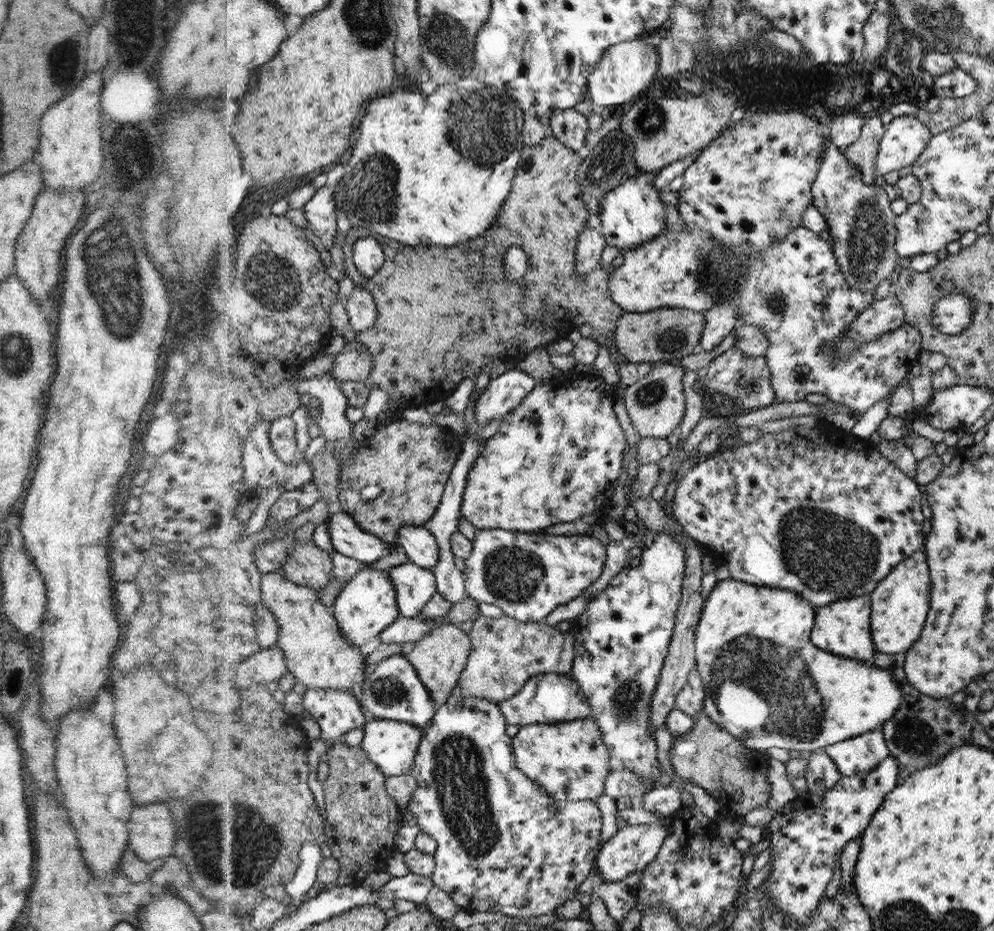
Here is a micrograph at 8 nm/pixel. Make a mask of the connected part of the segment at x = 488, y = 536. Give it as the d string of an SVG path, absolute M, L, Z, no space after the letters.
M481 529L475 533L473 550L465 560L469 595L478 603L486 602L498 606L507 616L523 623L537 623L546 619L560 604L566 604L580 596L593 582L598 580L606 560L606 547L598 538L589 534L554 535L546 530L540 532L511 531L510 529Z

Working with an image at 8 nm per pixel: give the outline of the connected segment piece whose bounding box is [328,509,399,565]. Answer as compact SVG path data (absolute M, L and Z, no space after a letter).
M344 510L332 513L328 521L335 550L362 564L380 562L384 556L390 556L398 550L398 543L388 544L379 536L366 532L354 516Z

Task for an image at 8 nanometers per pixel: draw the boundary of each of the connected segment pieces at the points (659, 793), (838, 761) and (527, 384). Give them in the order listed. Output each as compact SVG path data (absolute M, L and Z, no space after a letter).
M670 780L667 786L658 786L647 792L637 804L656 816L666 818L680 809L682 790L678 783Z
M880 729L842 740L822 750L838 767L843 777L859 776L870 772L882 760L889 758L889 746Z
M518 367L503 369L503 373L489 382L476 401L476 422L480 426L486 426L495 418L502 420L513 408L522 404L536 386L537 381L530 373Z

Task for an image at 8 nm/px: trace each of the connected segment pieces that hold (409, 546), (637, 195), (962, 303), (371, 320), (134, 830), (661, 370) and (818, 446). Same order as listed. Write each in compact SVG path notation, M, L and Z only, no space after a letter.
M429 525L405 526L399 538L410 561L418 566L433 571L441 563L441 544Z
M639 171L636 176L629 176L620 187L612 189L601 201L600 233L608 246L615 246L624 251L656 239L666 230L666 211L661 200L661 192L653 186L658 172Z
M965 292L949 294L935 304L933 321L938 332L956 336L962 334L972 324L974 311L975 304Z
M357 286L352 298L347 302L351 325L360 334L376 327L379 306L376 297L365 286Z
M166 804L134 805L127 823L129 846L146 862L175 853L177 829Z
M658 362L648 375L627 386L623 397L625 407L632 426L641 437L667 438L674 428L678 428L684 416L682 376L684 369L677 362Z
M819 417L816 426L790 427L776 433L762 433L758 439L748 444L734 444L729 448L721 448L719 452L712 454L702 463L694 464L688 474L680 479L672 506L674 518L683 530L698 543L702 543L704 552L716 558L719 564L727 564L732 579L746 581L748 584L762 585L776 589L790 589L798 593L802 598L814 603L816 607L823 607L839 600L858 598L862 595L870 595L877 588L877 584L897 565L900 561L908 558L918 551L924 544L924 516L920 510L923 492L918 490L918 484L913 477L906 476L891 460L883 454L864 454L863 450L850 450L857 440L852 438L852 433L845 431L832 432L832 426L828 426L825 418Z

